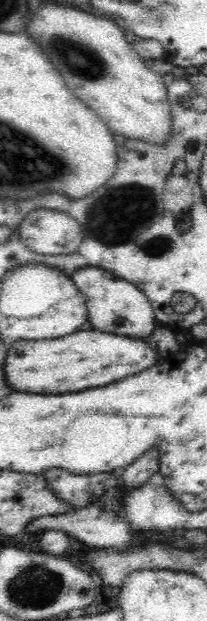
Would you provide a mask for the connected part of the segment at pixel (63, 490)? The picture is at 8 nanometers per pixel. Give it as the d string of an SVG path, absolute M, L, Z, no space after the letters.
M50 469L43 474L46 484L58 500L72 504L74 510L85 509L91 500L100 497L104 491L119 485L117 473L100 473L95 475L74 475L62 469Z

